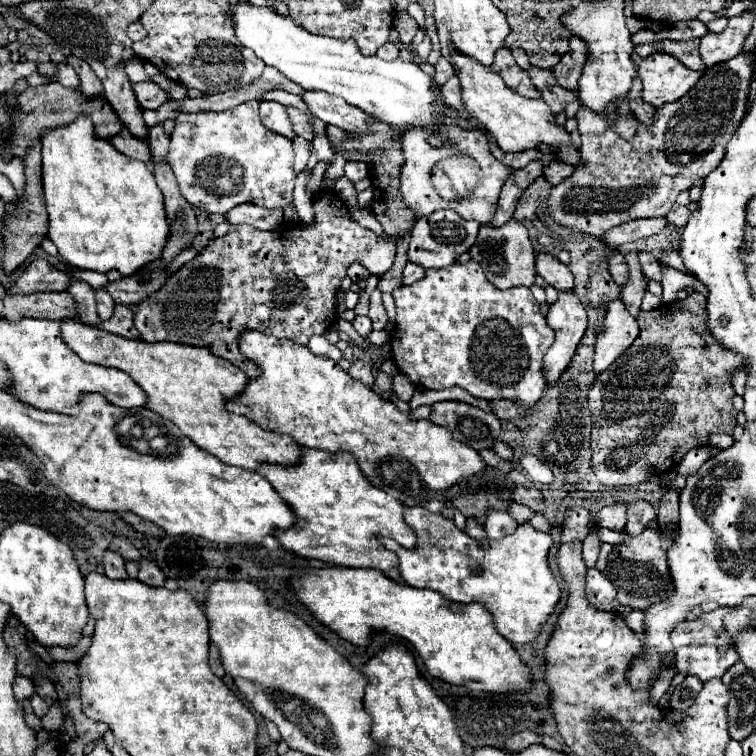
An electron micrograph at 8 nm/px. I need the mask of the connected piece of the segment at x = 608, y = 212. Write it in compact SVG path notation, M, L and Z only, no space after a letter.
M738 54L726 62L710 66L686 96L682 96L676 104L664 104L658 108L652 128L644 128L640 124L640 132L632 142L620 138L612 128L608 128L608 122L602 116L596 116L590 108L580 108L576 120L582 136L582 164L570 178L552 188L548 198L552 218L558 224L574 228L576 232L600 236L600 232L608 232L634 218L666 216L672 210L676 196L682 190L690 190L694 184L702 182L704 176L708 176L708 172L712 172L724 158L726 144L746 114L748 80L752 78L752 64L748 64L748 60L752 60L752 56Z

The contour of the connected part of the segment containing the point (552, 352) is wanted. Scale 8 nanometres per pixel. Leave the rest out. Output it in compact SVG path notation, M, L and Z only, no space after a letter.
M568 290L560 292L558 300L550 304L546 320L548 326L556 332L556 338L546 352L544 370L546 380L556 382L560 372L564 372L564 368L568 366L568 360L572 360L576 344L586 332L586 310L578 300L576 292Z

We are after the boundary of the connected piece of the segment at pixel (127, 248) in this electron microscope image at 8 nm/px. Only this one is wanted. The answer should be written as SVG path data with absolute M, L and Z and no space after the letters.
M86 118L46 132L40 144L48 206L46 236L56 244L60 258L74 268L118 270L130 276L160 256L168 238L168 222L162 192L144 162L120 154L110 140L98 138L92 120Z

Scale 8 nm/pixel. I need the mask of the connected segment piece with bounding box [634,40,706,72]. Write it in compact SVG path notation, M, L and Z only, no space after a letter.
M660 40L660 42L652 42L652 44L638 44L634 48L634 52L640 58L648 58L654 52L664 52L674 56L676 60L680 60L684 66L704 72L706 64L700 58L700 40L686 40L686 42L676 42L676 40Z

